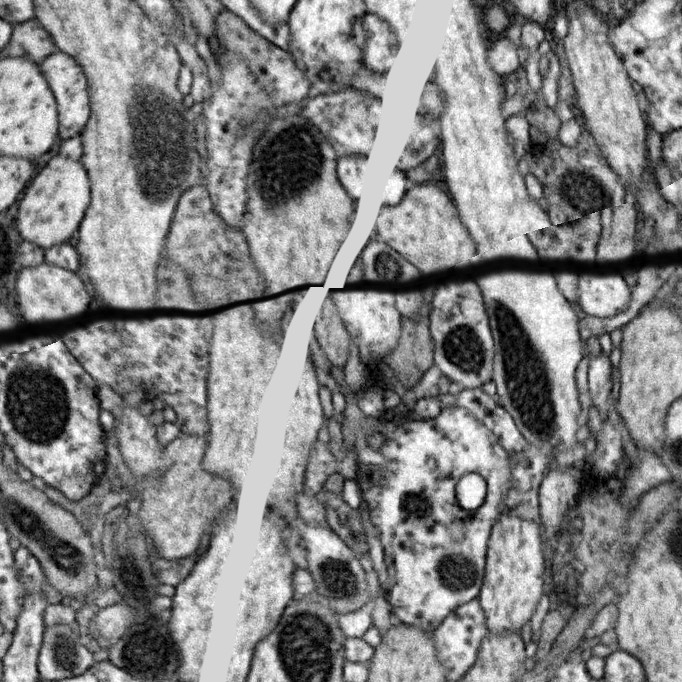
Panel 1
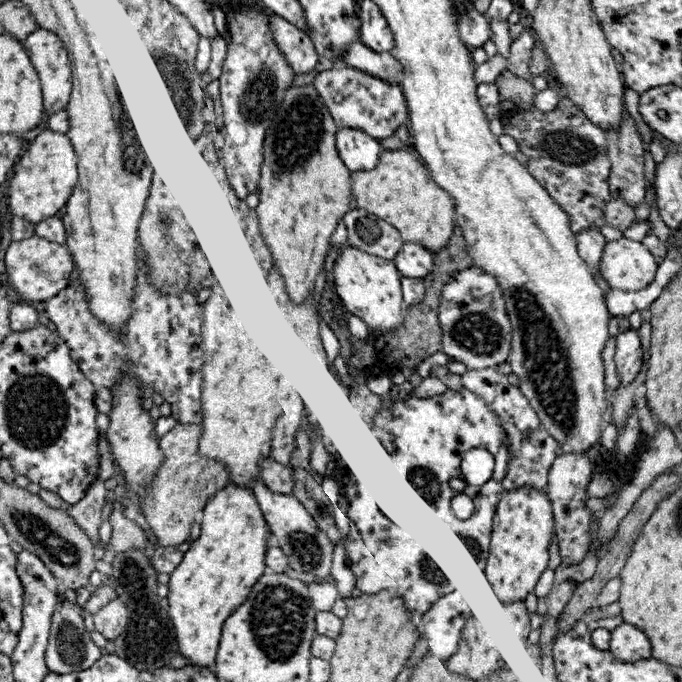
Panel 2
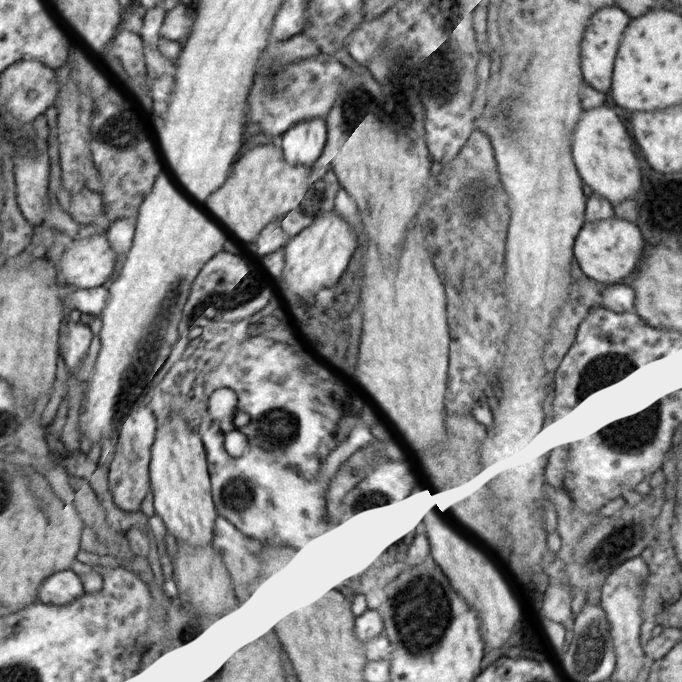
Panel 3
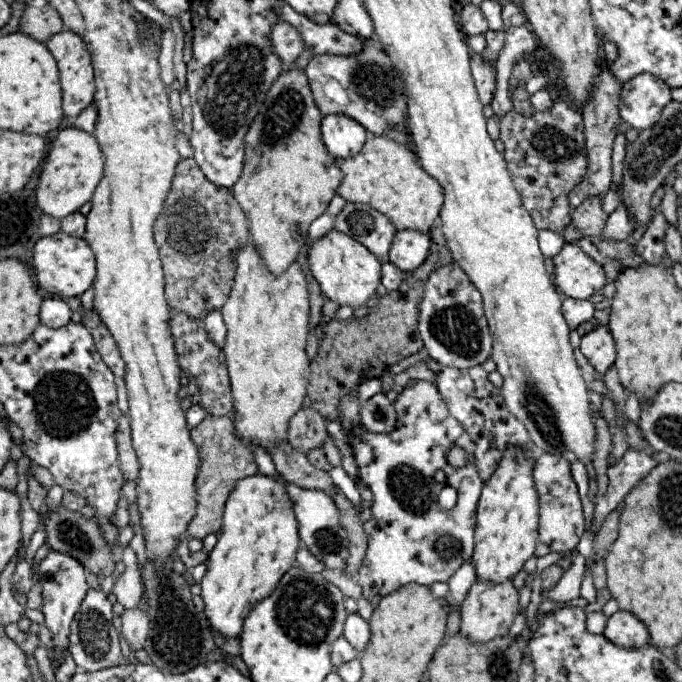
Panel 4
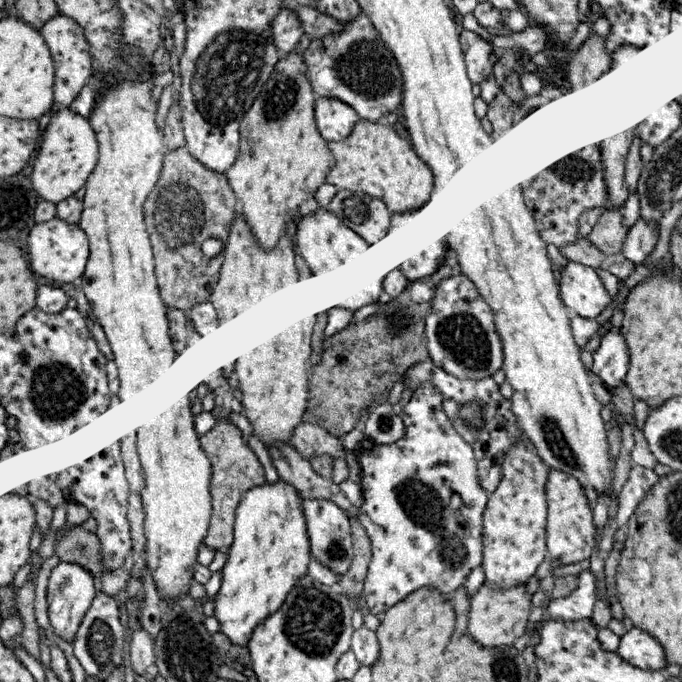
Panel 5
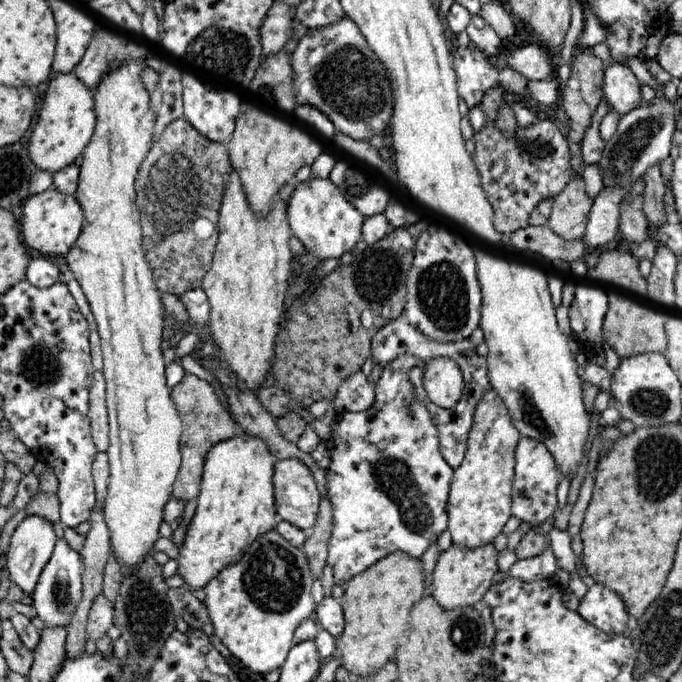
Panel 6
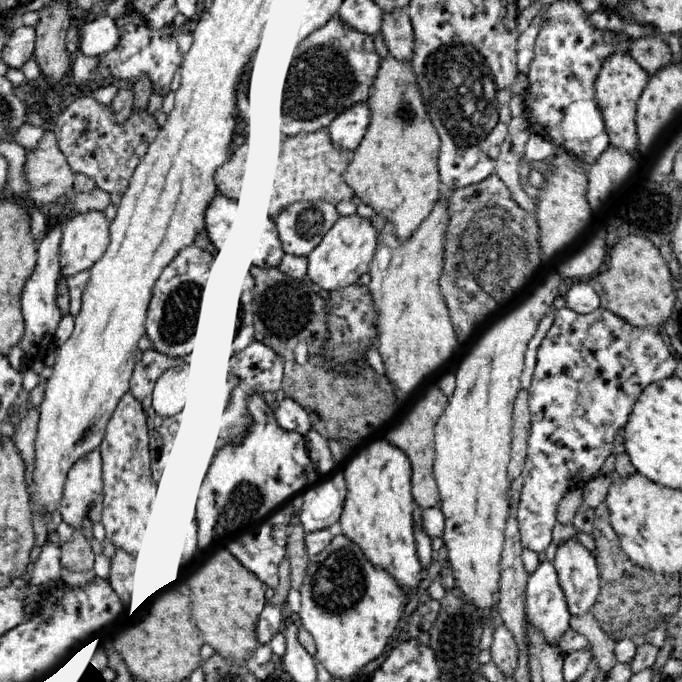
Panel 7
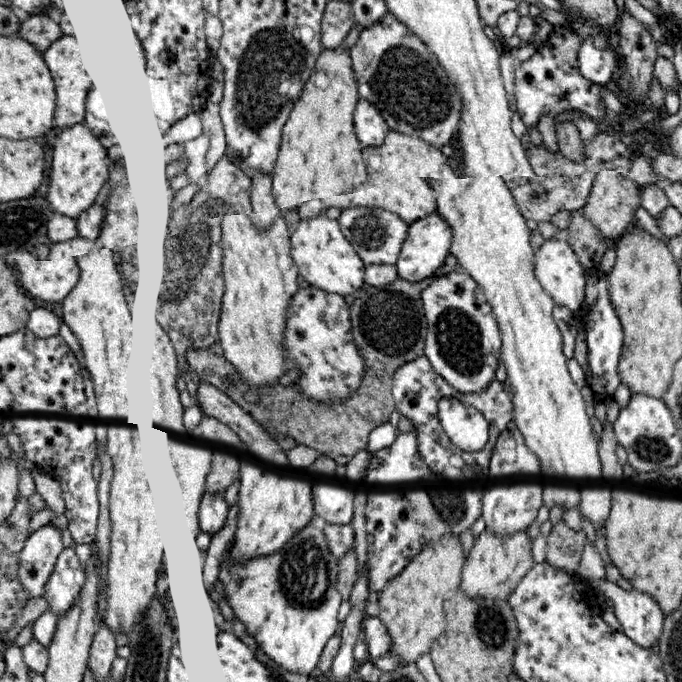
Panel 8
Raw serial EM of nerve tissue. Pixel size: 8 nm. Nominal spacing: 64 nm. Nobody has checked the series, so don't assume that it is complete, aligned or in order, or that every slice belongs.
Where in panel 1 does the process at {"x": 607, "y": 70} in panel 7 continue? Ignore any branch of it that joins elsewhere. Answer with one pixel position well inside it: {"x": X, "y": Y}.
{"x": 66, "y": 81}

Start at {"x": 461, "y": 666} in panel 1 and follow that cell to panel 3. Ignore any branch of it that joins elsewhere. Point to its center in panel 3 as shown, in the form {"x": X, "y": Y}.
{"x": 243, "y": 566}

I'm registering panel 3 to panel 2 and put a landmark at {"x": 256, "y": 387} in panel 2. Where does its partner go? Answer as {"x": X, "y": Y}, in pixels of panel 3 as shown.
{"x": 394, "y": 382}

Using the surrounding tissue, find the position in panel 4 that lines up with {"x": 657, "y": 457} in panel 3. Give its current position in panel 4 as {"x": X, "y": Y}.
{"x": 35, "y": 449}

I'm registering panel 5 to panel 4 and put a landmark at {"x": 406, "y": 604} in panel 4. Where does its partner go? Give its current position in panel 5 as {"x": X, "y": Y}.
{"x": 411, "y": 613}

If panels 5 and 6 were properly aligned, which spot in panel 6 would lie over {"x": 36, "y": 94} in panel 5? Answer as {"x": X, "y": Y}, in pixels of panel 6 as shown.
{"x": 35, "y": 63}

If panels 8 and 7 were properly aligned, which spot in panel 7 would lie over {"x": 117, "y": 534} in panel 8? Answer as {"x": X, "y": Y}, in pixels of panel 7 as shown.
{"x": 496, "y": 539}

